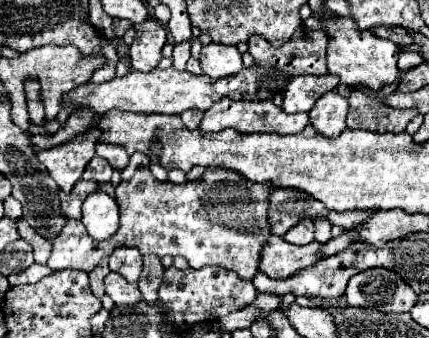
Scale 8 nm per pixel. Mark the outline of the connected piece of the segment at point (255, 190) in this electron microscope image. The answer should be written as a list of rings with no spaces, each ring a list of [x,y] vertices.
[[[150,167],[136,169],[134,177],[130,181],[122,181],[115,188],[116,201],[120,209],[120,229],[106,241],[92,239],[82,223],[78,219],[66,219],[62,231],[56,235],[52,243],[52,255],[48,259],[48,267],[52,269],[80,269],[80,271],[92,271],[100,259],[110,257],[110,253],[116,247],[136,247],[140,255],[158,255],[160,259],[166,255],[178,257],[182,255],[192,269],[202,269],[204,265],[220,265],[224,269],[230,269],[238,273],[242,279],[252,279],[260,273],[260,253],[268,239],[272,237],[270,221],[268,221],[268,209],[270,209],[270,191],[276,187],[266,183],[248,181],[240,173],[232,169],[222,167],[206,167],[206,177],[196,181],[186,181],[182,185],[172,181],[158,181]]]

